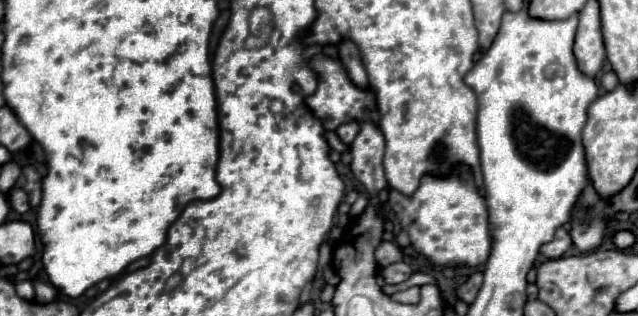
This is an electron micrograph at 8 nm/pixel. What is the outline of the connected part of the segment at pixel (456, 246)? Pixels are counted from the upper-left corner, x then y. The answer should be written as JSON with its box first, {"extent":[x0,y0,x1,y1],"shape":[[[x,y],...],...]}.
{"extent":[388,166,490,266],"shape":[[[454,166],[450,176],[436,178],[424,174],[414,194],[406,196],[390,190],[388,208],[398,218],[402,230],[408,232],[416,252],[438,266],[482,266],[490,256],[488,206],[476,188],[476,180],[468,166]]]}

